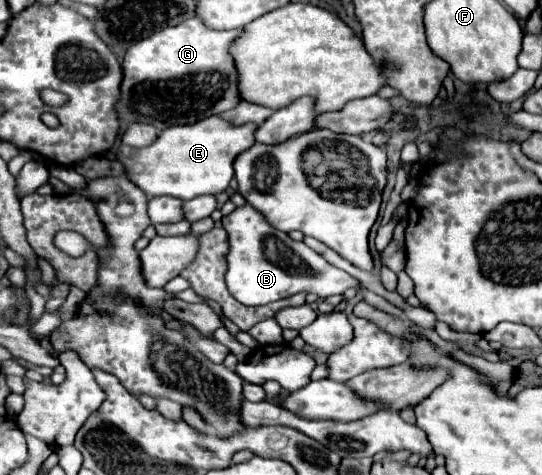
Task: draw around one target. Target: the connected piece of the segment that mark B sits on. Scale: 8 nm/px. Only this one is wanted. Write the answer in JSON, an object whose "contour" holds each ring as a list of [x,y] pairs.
{"contour":[[[245,204],[223,216],[223,228],[229,234],[227,254],[227,288],[233,298],[249,306],[263,306],[281,300],[295,292],[315,292],[321,298],[343,294],[347,288],[359,288],[359,280],[331,266],[323,256],[311,250],[305,242],[295,242],[289,234],[271,228],[259,210]]]}

